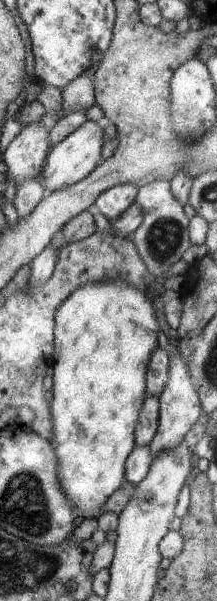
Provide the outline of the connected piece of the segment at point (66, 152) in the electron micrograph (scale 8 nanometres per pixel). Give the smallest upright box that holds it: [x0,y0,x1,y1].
[40,120,104,195]

